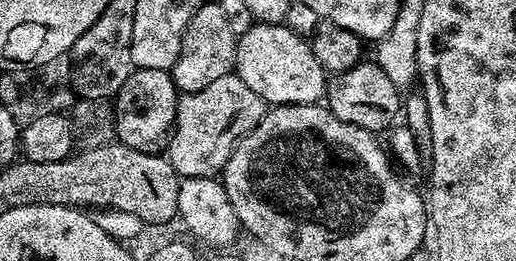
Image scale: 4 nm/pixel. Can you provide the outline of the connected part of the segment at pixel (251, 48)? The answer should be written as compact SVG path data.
M260 22L238 34L234 70L238 78L271 107L308 106L321 103L326 97L328 71L312 56L309 41L284 24L273 26Z

